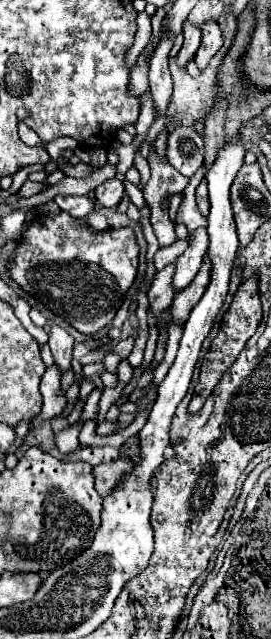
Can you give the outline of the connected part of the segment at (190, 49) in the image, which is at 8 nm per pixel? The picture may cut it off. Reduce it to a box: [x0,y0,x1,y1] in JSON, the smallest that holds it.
[178,19,200,67]

